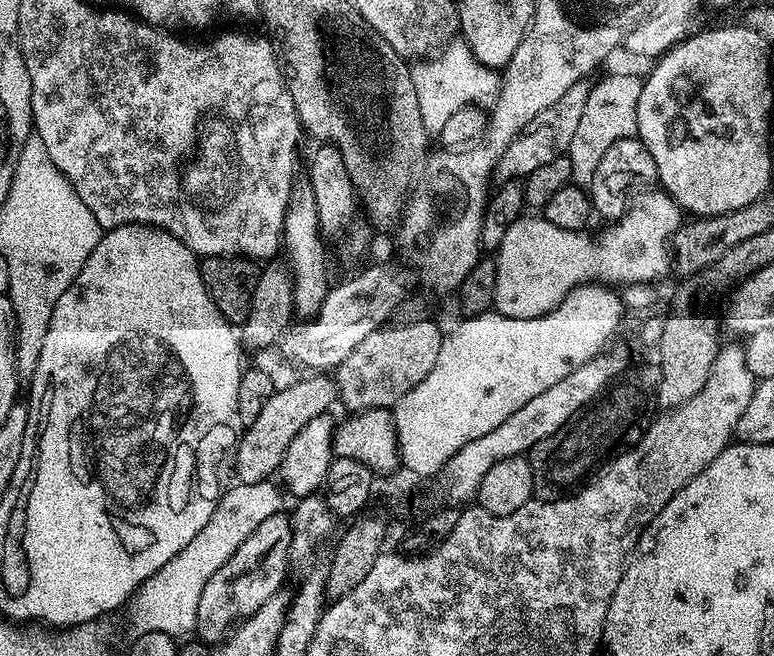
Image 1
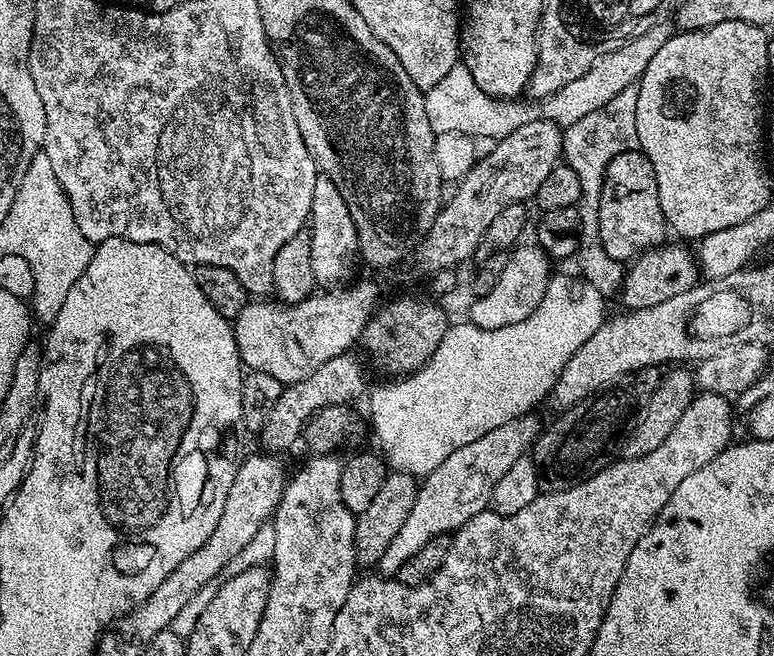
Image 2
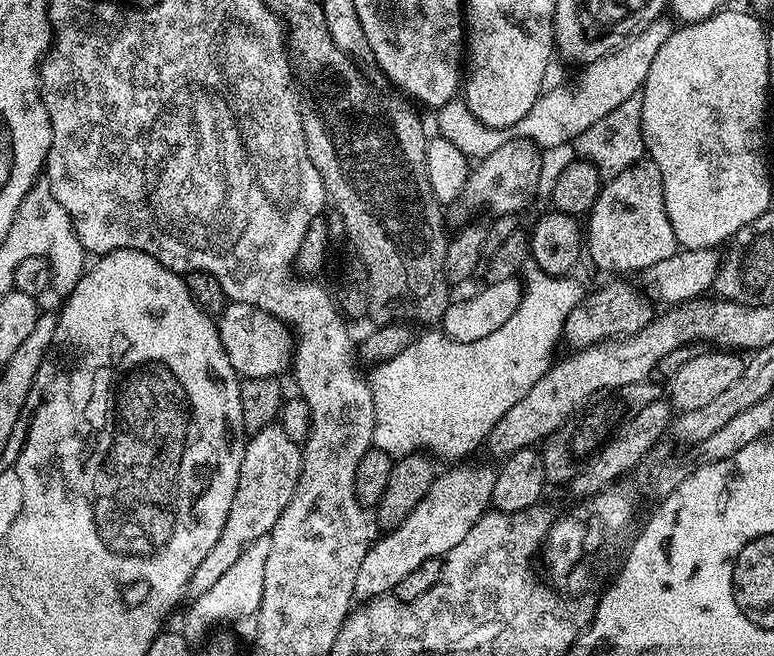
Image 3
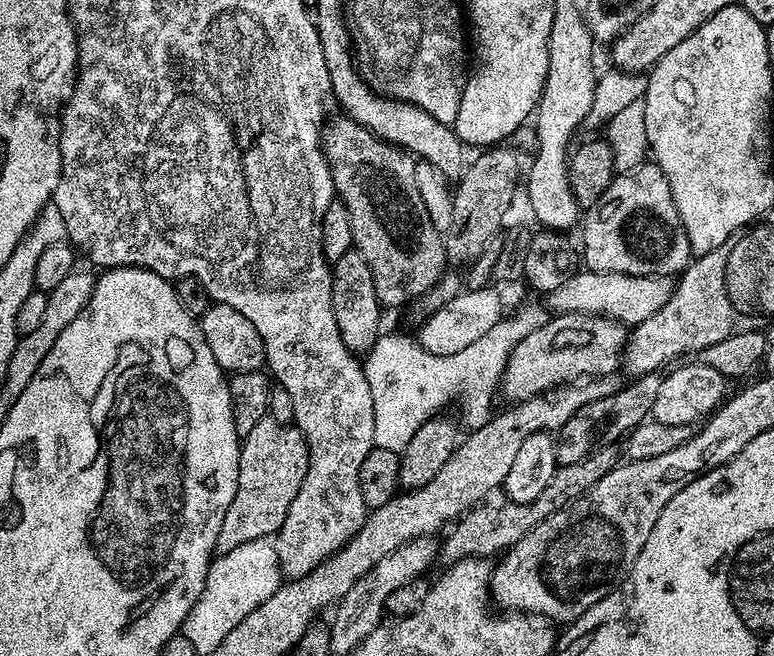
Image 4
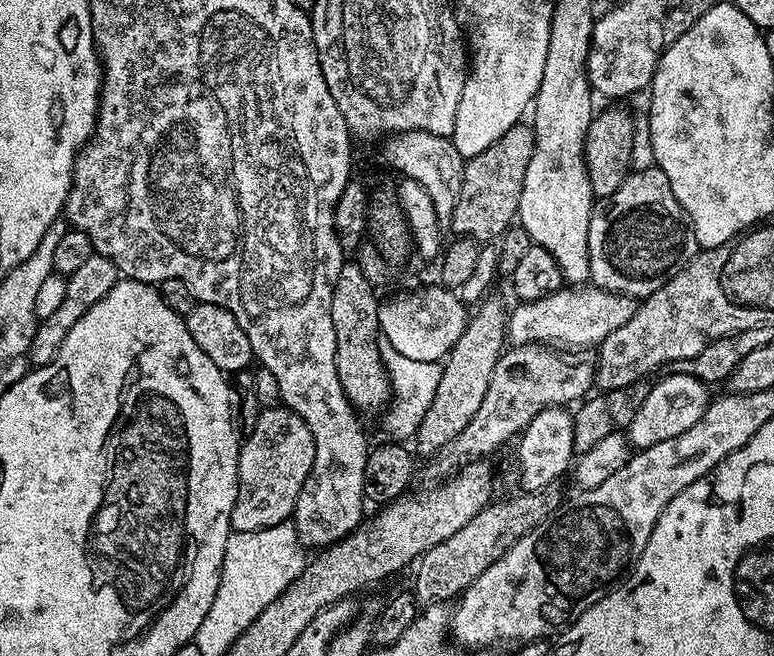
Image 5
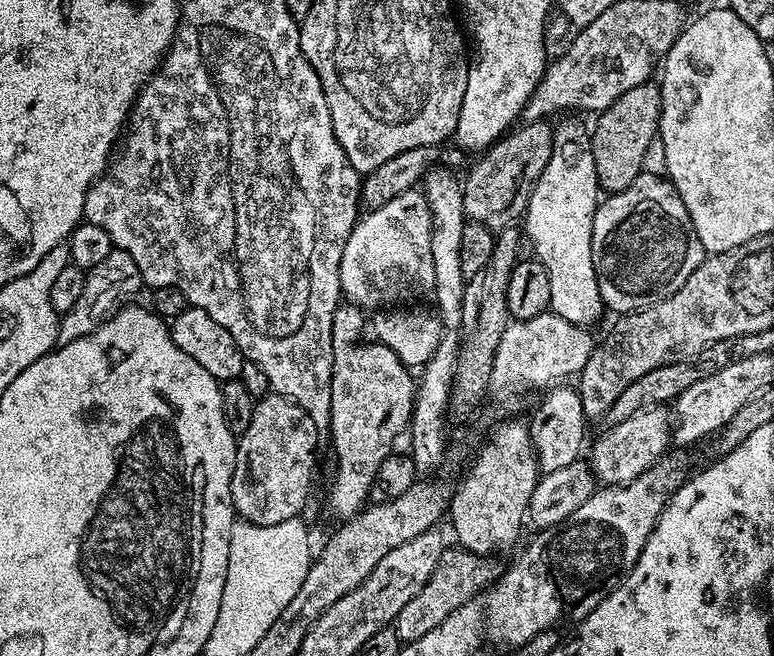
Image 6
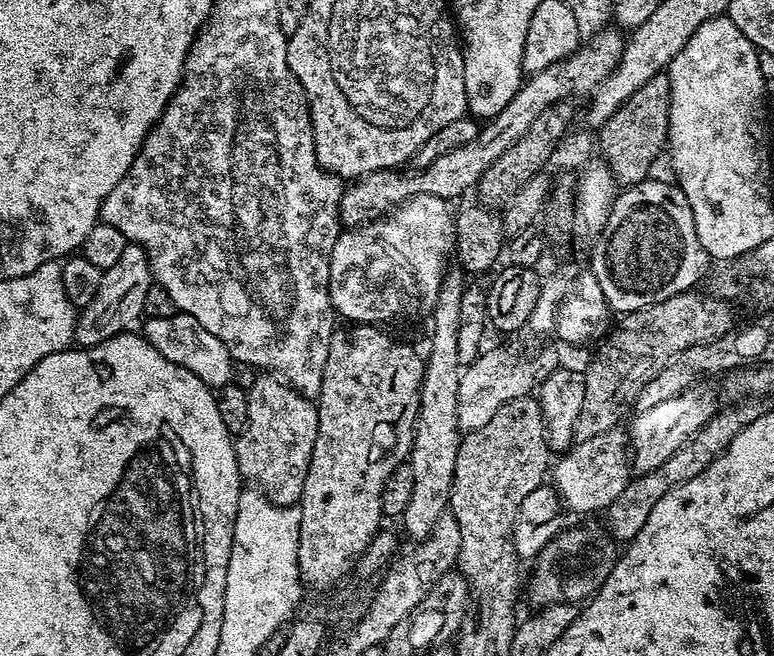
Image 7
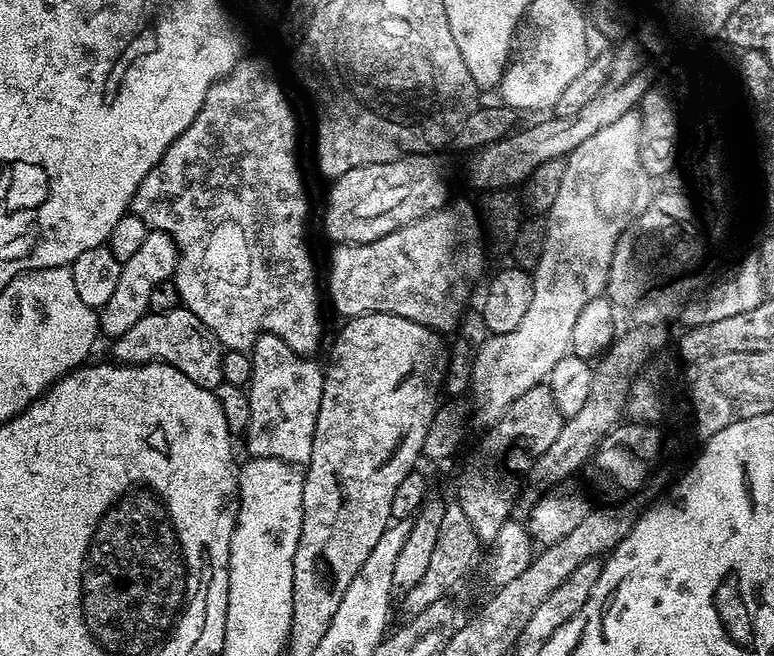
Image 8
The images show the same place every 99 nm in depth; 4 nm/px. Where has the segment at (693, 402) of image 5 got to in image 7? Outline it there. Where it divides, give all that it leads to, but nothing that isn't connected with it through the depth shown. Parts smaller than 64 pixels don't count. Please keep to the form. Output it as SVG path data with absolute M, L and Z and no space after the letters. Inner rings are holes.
M619 427L612 428L606 434L598 434L598 438L573 443L557 460L560 461L557 464L555 461L550 480L563 507L572 512L603 513L622 493L630 479L628 437Z

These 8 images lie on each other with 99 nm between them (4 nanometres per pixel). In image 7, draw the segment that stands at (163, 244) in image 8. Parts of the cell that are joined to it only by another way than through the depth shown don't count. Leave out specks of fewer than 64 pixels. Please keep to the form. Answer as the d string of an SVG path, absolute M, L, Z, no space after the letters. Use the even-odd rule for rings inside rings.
M128 244L126 250L122 250L122 258L118 258L114 266L103 269L103 273L98 294L94 294L94 298L90 298L90 302L79 309L76 318L75 343L81 348L92 348L95 344L114 338L119 332L129 331L132 323L144 316L146 290L150 290L154 283L146 254L136 244Z

